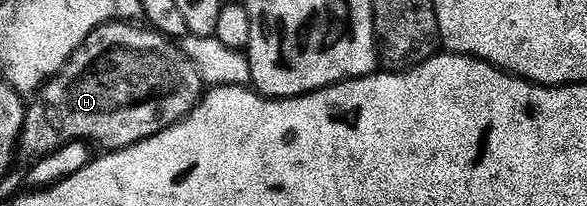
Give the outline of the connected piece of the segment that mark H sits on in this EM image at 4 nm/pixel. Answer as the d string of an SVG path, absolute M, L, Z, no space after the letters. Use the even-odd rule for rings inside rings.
M111 21L101 23L96 30L91 32L87 39L74 51L74 55L54 74L51 79L46 80L40 88L40 93L35 94L29 100L26 109L26 120L22 129L22 138L20 140L21 154L34 155L33 157L50 157L56 149L60 149L64 144L71 143L74 139L81 139L84 143L102 146L103 152L119 151L128 145L136 145L164 129L168 129L174 123L179 123L193 107L195 107L203 97L204 84L197 72L197 62L190 59L181 51L179 44L166 35L161 35L159 31L154 30L149 25L139 25L137 22Z

